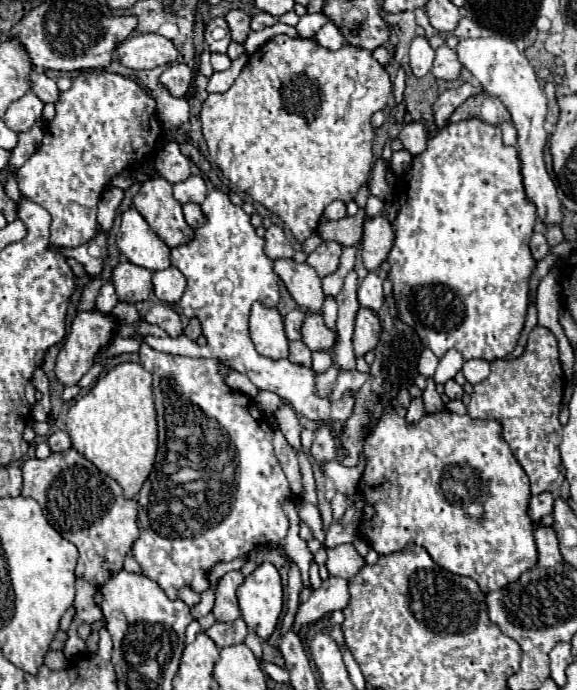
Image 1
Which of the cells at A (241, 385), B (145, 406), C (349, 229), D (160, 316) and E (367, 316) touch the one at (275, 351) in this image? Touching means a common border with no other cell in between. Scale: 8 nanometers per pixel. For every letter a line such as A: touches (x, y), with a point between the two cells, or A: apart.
A: apart
B: apart
C: apart
D: apart
E: apart

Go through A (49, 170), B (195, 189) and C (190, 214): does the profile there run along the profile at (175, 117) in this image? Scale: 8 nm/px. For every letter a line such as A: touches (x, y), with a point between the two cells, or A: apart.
A: touches (157, 113)
B: apart
C: apart

